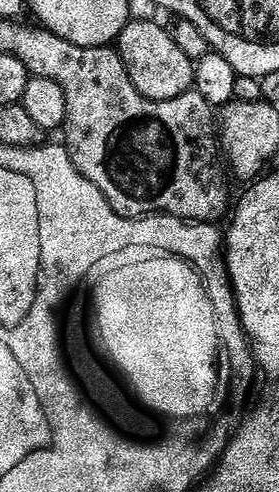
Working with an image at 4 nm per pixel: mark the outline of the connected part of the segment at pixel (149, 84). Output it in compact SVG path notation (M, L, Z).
M154 20L127 22L126 27L118 33L116 49L135 88L146 98L159 102L172 100L193 87L195 63L180 52L173 33L156 23Z

